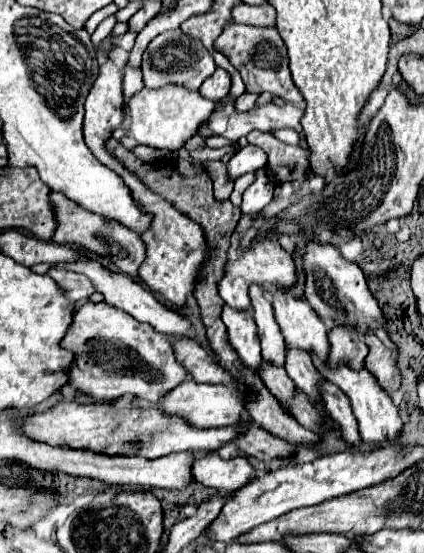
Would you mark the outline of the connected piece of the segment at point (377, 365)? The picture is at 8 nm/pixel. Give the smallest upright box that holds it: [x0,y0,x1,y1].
[364,332,400,394]

